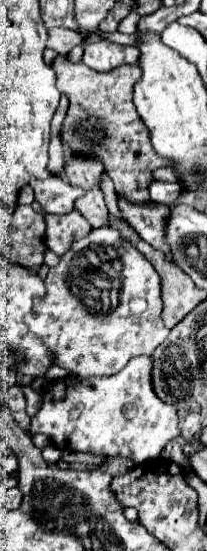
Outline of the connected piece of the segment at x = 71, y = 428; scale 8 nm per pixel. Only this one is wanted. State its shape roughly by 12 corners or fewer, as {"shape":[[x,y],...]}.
{"shape":[[151,357],[42,394],[31,431],[139,465],[179,437]]}

